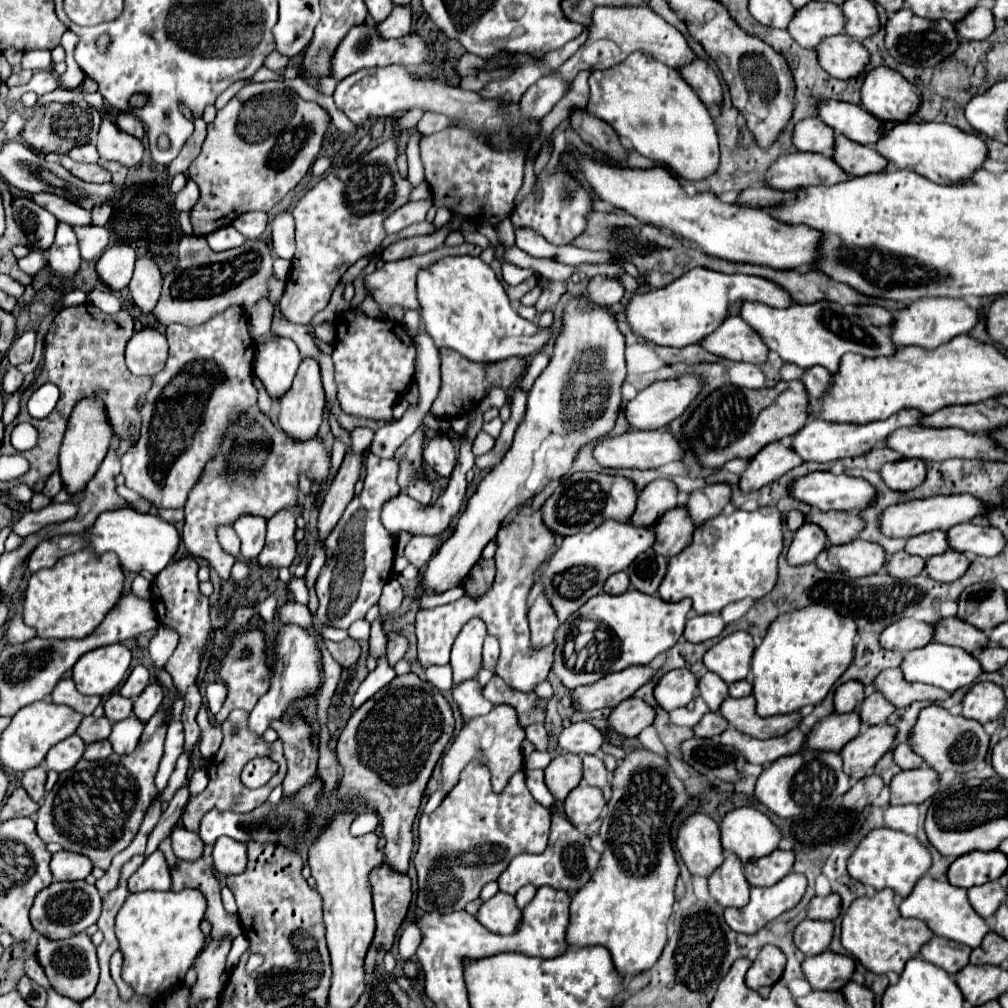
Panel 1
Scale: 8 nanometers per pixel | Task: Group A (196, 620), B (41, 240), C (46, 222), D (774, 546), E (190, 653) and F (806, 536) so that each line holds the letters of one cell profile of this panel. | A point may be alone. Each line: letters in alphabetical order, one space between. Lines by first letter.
A E
B C
D
F

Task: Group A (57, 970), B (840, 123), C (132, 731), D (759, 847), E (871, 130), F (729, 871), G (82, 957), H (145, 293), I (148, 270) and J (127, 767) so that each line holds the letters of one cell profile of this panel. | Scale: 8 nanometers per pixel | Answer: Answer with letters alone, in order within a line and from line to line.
A G
B E
C
D
F
H I
J

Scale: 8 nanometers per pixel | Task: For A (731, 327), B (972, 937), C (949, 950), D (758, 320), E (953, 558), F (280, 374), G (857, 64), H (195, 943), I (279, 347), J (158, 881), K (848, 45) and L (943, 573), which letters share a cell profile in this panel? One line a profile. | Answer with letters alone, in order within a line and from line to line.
A
B
C
D
E L
F I
G K
H
J

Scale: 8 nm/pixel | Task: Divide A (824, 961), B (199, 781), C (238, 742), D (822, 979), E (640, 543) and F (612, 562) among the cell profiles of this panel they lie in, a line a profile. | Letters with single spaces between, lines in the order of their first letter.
A D
B
C
E F

